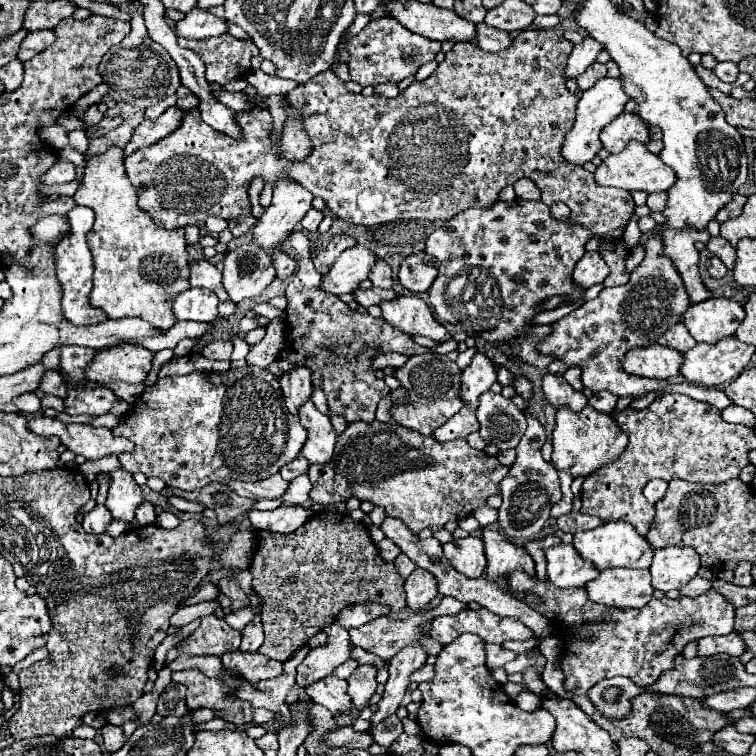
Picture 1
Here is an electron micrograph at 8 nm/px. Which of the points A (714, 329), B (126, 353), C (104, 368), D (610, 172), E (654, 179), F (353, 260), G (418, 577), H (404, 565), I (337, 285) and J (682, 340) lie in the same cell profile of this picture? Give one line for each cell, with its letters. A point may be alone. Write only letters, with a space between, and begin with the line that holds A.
A
B C
D E
F I
G
H
J

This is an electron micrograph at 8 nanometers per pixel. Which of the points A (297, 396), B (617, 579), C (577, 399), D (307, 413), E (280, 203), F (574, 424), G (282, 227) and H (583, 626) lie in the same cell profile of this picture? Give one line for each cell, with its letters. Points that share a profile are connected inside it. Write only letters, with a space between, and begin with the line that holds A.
A
B
C
D
E G
F
H

